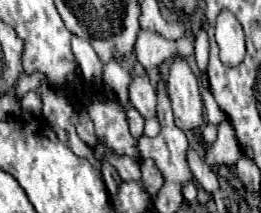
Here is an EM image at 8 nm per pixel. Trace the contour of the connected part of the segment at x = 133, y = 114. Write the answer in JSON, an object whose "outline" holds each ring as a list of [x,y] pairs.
{"outline":[[[126,104],[126,115],[129,123],[129,129],[134,138],[140,138],[144,133],[144,118],[139,112],[132,106],[132,104]]]}

